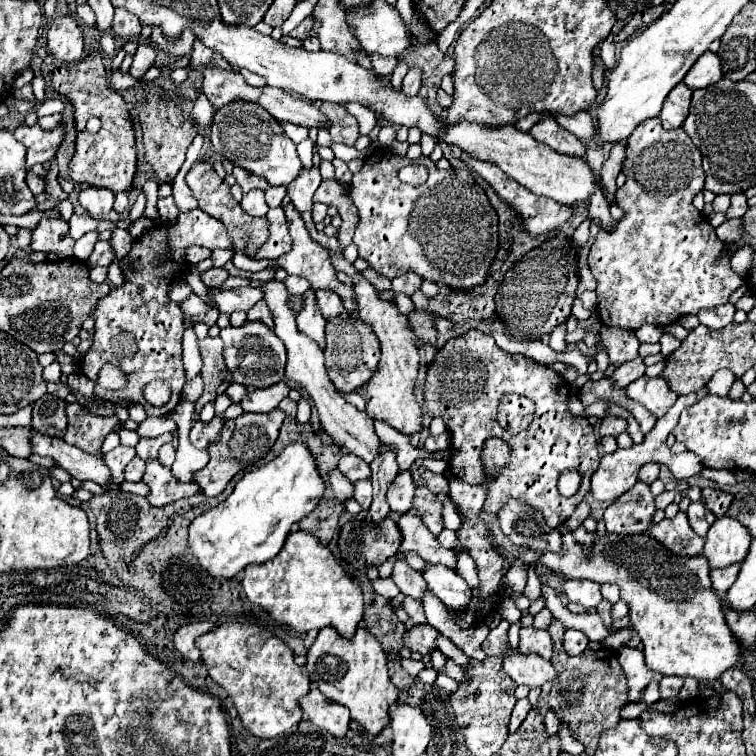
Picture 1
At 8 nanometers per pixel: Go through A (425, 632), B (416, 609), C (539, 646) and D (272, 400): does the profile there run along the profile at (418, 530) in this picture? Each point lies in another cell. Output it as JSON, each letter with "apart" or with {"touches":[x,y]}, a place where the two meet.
{"A":"apart","B":"apart","C":"apart","D":"apart"}

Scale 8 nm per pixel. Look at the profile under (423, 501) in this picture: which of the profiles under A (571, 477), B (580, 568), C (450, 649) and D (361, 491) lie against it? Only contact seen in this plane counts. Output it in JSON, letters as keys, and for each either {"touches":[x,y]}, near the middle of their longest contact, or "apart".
{"A":"apart","B":"apart","C":"apart","D":"apart"}

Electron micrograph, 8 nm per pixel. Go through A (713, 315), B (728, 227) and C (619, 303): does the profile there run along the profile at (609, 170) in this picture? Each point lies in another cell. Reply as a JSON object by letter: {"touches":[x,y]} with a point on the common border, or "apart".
{"A":"apart","B":"apart","C":{"touches":[625,156]}}

